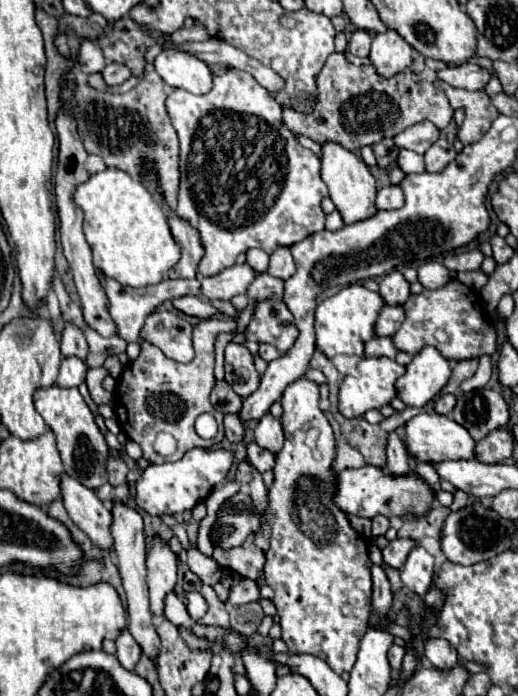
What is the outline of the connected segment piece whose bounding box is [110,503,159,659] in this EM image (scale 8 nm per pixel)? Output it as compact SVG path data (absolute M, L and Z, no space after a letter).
M117 503L113 507L113 539L115 539L115 547L110 550L111 560L119 569L121 579L123 579L123 587L125 587L125 595L127 595L127 613L129 613L129 631L131 635L137 639L137 643L141 645L143 653L149 655L151 659L157 657L159 651L159 637L155 633L153 627L153 617L149 611L149 591L147 591L147 583L145 583L145 575L147 575L147 567L145 567L145 535L143 535L143 519L137 511Z

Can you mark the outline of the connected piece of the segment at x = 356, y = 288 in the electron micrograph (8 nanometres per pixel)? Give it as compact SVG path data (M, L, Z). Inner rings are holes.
M353 283L343 287L339 293L327 297L317 305L315 311L315 333L317 333L317 349L323 351L329 359L345 353L345 355L363 355L363 345L373 339L373 325L385 307L381 295L377 291L365 289L361 283Z

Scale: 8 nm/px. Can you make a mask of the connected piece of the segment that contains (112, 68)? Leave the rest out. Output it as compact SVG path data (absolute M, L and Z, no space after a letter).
M111 63L111 65L107 65L107 67L103 69L101 75L103 75L103 79L105 79L105 83L107 83L109 87L117 87L117 85L121 85L125 79L131 77L131 71L129 71L125 65Z

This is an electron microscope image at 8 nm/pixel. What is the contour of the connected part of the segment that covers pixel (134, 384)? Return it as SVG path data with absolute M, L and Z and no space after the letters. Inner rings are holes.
M205 319L199 321L193 329L193 347L195 347L195 357L189 363L177 363L169 357L163 355L163 351L147 341L141 343L141 355L131 361L129 365L123 367L121 377L117 377L117 387L113 391L113 405L115 405L115 415L121 431L133 439L135 443L141 445L143 457L149 463L167 463L167 461L177 461L183 457L183 453L191 447L213 447L221 443L223 439L223 415L215 411L209 403L209 393L215 385L215 375L213 375L213 365L215 365L215 335L219 331L237 331L237 319ZM201 413L211 413L217 419L219 433L213 439L201 439L193 423ZM157 433L171 433L177 439L177 451L169 457L161 457L155 453L153 443Z

